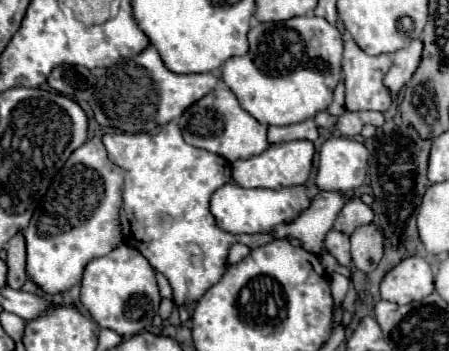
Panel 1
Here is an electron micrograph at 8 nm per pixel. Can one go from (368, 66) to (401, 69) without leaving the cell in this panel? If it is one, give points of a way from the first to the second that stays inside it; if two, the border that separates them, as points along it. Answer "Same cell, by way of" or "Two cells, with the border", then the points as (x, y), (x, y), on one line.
Two cells, with the border (391, 55), (392, 65), (389, 69), (389, 72), (385, 75), (384, 84), (388, 87), (388, 90), (391, 91), (391, 93), (396, 98)

